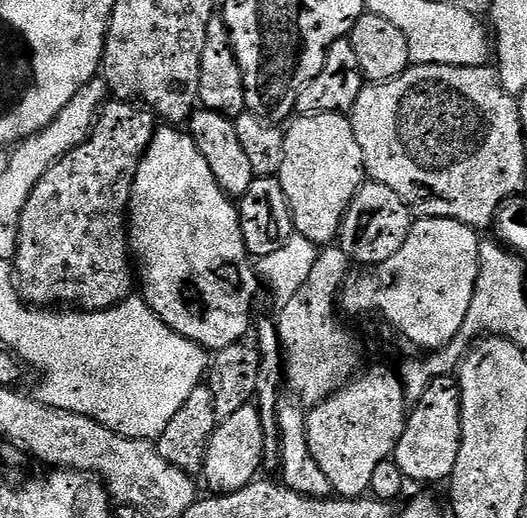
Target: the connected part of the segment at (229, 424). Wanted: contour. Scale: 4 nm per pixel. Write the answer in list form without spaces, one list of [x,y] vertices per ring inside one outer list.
[[[253,404],[243,406],[230,417],[221,420],[211,435],[204,458],[202,476],[208,482],[209,492],[228,495],[253,482],[262,467],[263,437],[258,409]]]

